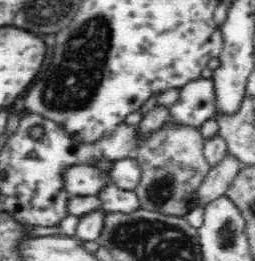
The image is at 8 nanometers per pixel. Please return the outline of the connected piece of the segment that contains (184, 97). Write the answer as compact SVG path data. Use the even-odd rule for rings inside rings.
M200 77L181 88L179 99L171 108L171 123L175 126L199 126L214 119L217 112L216 84Z

